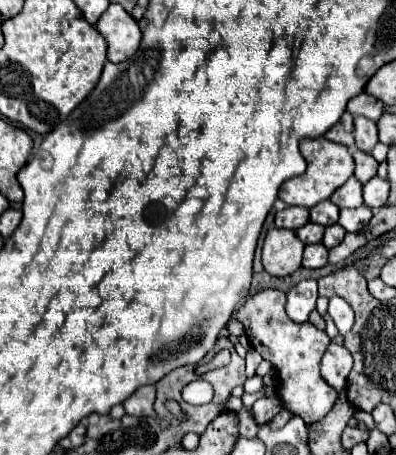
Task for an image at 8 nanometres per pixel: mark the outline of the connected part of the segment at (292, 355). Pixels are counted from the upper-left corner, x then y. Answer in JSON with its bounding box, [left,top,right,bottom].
[235,290,337,424]

